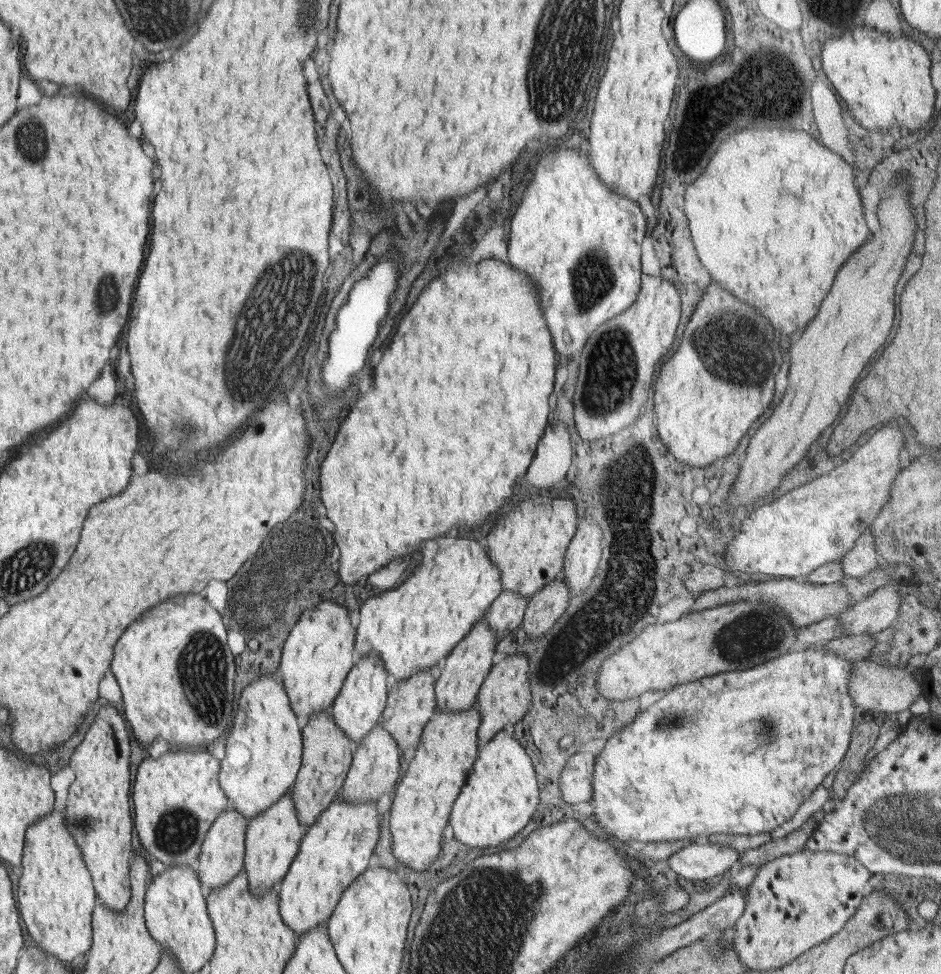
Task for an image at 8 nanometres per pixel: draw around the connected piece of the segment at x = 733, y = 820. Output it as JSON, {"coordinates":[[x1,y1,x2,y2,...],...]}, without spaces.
{"coordinates":[[820,645,801,647,756,665,749,670,724,671,715,676,706,676,694,682,675,685,660,700,645,712,629,714,627,724,608,739,604,750,596,756,594,779,592,779,592,805,598,824,609,834,614,834,620,842,632,840,643,843,659,843,674,838,696,838,702,834,756,834,771,832,796,814,798,807,808,799,817,786,822,785,827,775,842,763,854,726,854,709,857,708,848,692,853,664,834,652,822,649]]}

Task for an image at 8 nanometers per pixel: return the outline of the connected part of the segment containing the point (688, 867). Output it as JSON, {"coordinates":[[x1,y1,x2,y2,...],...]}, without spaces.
{"coordinates":[[692,844,676,852,668,860,670,868,687,880,714,882,733,872,740,861,740,852,734,848]]}

